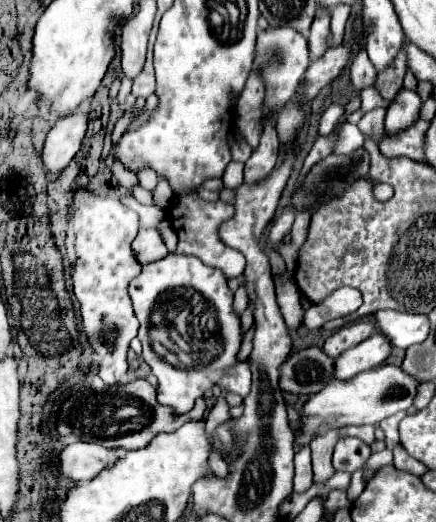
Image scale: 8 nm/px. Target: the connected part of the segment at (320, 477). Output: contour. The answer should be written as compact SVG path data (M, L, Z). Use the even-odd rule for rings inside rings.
M332 429L332 431L316 437L316 441L312 441L312 445L310 445L312 467L314 467L314 483L318 483L318 485L324 485L334 475L332 451L334 451L334 445L338 439L340 439L340 431Z

